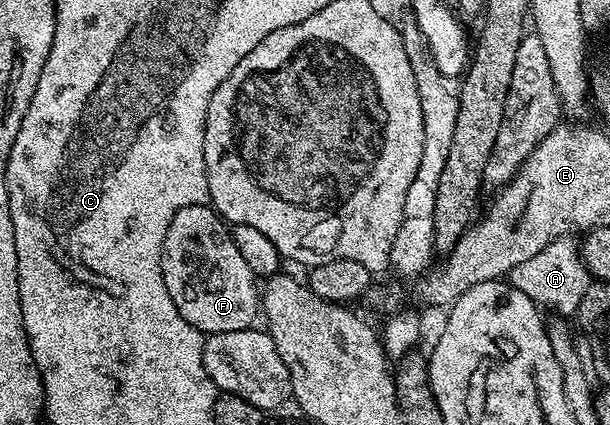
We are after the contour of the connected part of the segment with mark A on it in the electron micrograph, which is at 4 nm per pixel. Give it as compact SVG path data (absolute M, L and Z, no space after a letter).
M569 236L556 239L546 246L545 250L540 250L525 262L520 262L508 275L509 283L526 294L539 307L548 306L566 318L575 315L583 295L592 283L591 272L584 264L577 241L576 244L574 241L575 239Z

